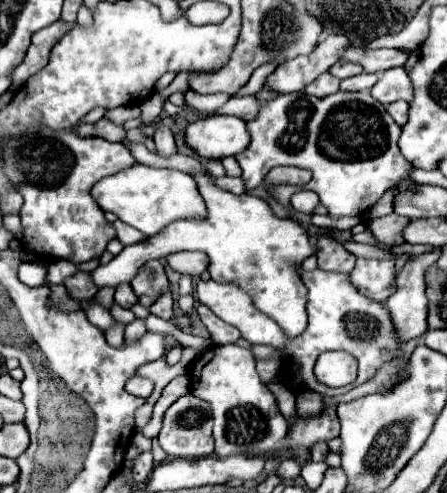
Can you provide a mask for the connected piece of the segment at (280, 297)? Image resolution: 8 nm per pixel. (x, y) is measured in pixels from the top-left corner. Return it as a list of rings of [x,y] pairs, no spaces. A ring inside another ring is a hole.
[[[202,170],[194,174],[198,190],[206,202],[206,218],[200,222],[194,220],[178,220],[168,224],[158,236],[146,238],[142,242],[124,246],[124,250],[114,256],[114,260],[106,266],[98,266],[92,272],[94,284],[102,286],[118,286],[122,282],[130,282],[138,268],[154,258],[164,258],[172,252],[180,250],[198,250],[204,252],[210,260],[210,276],[216,282],[236,282],[244,290],[248,290],[254,298],[258,310],[268,314],[278,326],[286,332],[286,336],[298,336],[306,330],[306,304],[308,290],[302,284],[296,266],[304,258],[314,254],[314,248],[308,242],[308,234],[304,226],[292,218],[276,218],[268,204],[250,194],[232,194],[218,188],[212,182],[212,176]]]

